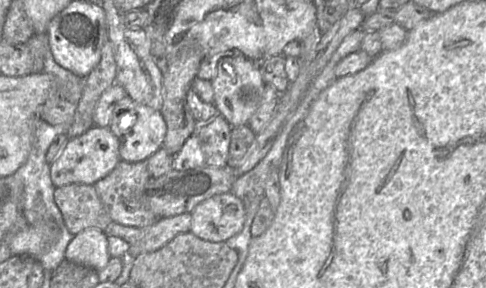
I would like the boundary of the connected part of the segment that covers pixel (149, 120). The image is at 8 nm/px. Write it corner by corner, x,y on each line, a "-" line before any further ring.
129,96
117,103
107,127
117,139
120,160
127,162
148,159
161,148
167,133
167,125
160,111
138,103

